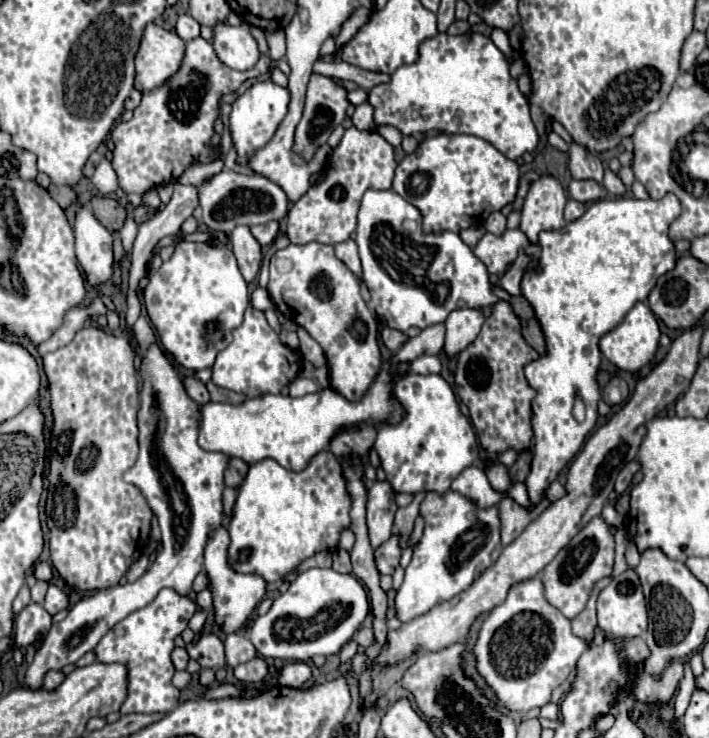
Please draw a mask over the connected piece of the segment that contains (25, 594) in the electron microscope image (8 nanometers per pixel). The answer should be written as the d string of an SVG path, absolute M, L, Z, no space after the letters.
M24 585L20 591L18 591L18 595L16 595L16 599L14 599L14 605L12 605L12 611L14 611L14 615L18 615L26 605L30 603L30 589Z

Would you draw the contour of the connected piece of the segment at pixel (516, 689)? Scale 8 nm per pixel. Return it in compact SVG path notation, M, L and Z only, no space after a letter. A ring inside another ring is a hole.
M532 577L512 585L506 601L486 615L472 653L478 675L504 707L510 713L524 713L550 703L552 691L568 681L578 657L586 649L588 641L572 633L570 621L546 601L542 581Z

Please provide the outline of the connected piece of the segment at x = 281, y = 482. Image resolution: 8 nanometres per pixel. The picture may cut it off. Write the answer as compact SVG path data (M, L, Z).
M330 451L318 453L304 471L292 473L274 459L254 463L238 489L228 525L228 559L234 571L280 581L304 559L320 551L334 553L340 533L350 527L350 493L340 477L340 461Z

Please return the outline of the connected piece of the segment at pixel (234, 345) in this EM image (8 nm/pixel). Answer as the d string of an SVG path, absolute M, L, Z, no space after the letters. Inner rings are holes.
M248 307L244 313L244 321L238 329L234 329L234 341L218 353L212 365L212 381L218 387L244 393L248 399L260 397L262 393L278 395L282 387L286 387L298 373L302 371L302 355L282 345L278 333L268 325L262 311Z

